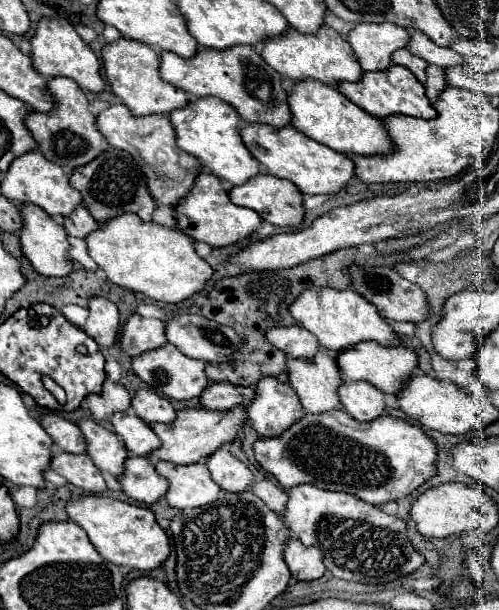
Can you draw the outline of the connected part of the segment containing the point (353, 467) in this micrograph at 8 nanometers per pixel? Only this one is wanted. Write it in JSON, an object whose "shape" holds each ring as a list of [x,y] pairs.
{"shape":[[[332,410],[328,414],[306,414],[300,422],[288,428],[280,438],[260,438],[254,444],[254,456],[260,466],[274,474],[276,480],[286,488],[300,484],[314,484],[326,490],[338,490],[356,494],[374,506],[384,506],[390,500],[400,500],[412,494],[418,486],[436,474],[436,444],[426,432],[402,418],[380,416],[370,422],[356,422],[344,410]]]}

